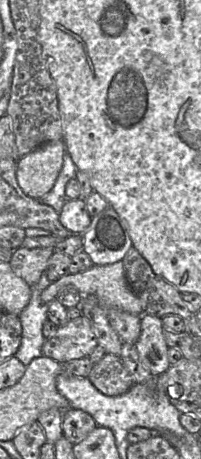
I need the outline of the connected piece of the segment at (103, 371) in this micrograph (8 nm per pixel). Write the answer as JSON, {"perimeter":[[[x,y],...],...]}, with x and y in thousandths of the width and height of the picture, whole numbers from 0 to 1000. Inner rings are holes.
{"perimeter":[[[527,771],[498,786],[468,791],[438,826],[532,863],[612,861],[672,839],[602,778],[562,771]]]}

